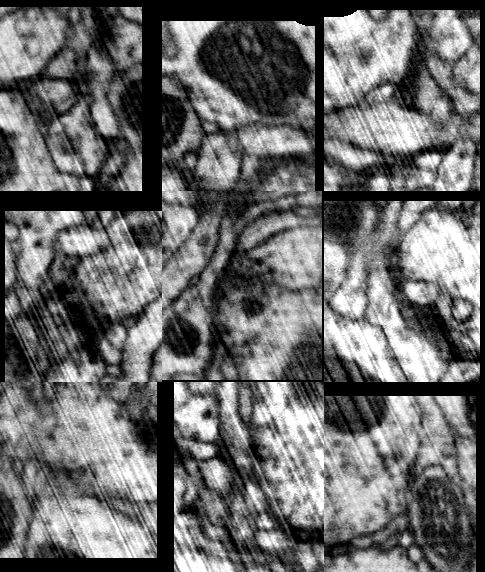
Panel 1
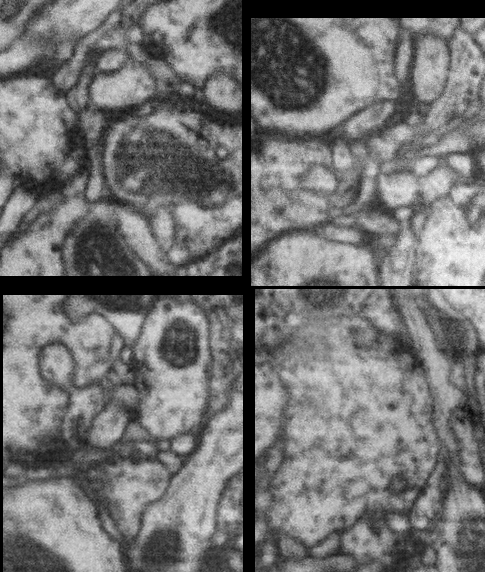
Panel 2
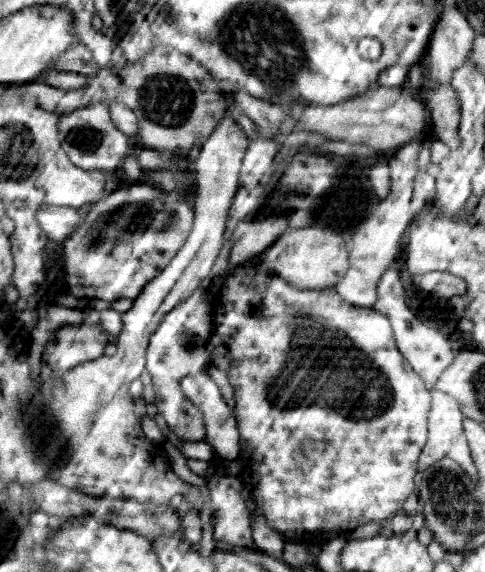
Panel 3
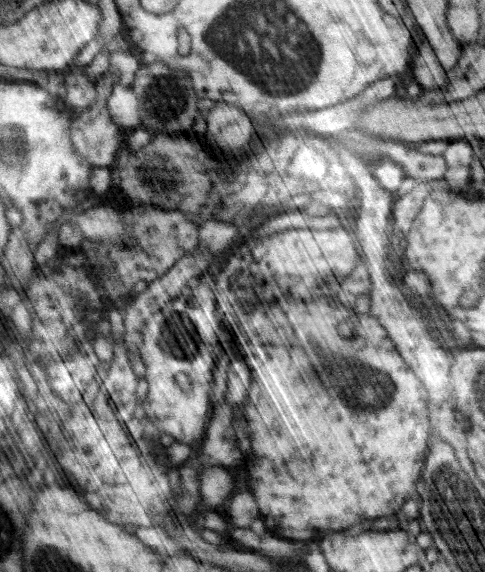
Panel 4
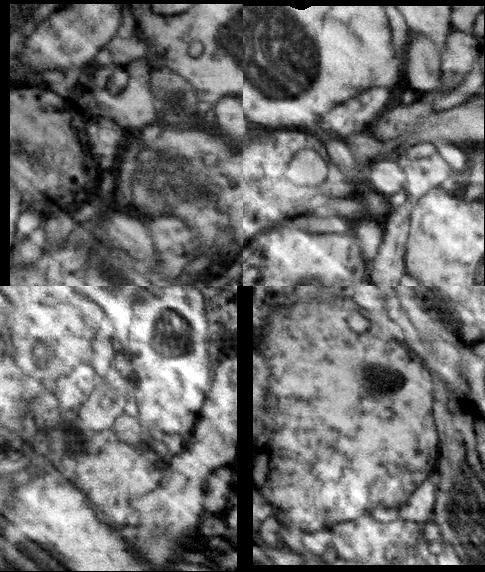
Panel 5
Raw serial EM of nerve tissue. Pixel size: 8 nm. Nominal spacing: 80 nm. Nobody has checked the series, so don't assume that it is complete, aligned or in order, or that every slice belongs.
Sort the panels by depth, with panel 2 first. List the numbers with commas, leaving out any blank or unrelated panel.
2, 5, 4, 1, 3

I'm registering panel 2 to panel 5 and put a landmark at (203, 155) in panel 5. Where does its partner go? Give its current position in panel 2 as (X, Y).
(192, 141)

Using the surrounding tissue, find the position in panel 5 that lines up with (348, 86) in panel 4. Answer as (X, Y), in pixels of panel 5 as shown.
(347, 91)

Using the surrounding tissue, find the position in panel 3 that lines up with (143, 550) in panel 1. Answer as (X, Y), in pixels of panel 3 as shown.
(149, 565)

